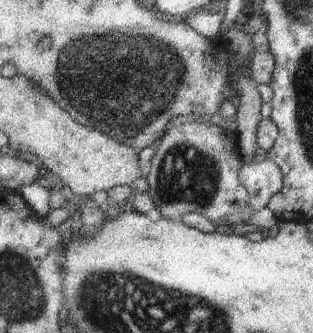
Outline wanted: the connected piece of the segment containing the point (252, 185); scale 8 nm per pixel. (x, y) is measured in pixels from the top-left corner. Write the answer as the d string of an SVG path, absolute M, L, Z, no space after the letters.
M264 156L244 165L241 181L250 193L248 208L242 211L242 219L247 222L250 221L253 212L259 212L269 206L271 199L283 190L286 182L278 165Z

